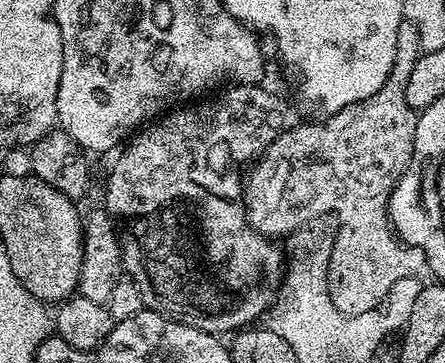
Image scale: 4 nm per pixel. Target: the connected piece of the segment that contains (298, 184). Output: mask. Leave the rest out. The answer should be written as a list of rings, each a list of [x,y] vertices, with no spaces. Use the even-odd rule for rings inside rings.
[[[405,20],[398,32],[398,48],[394,68],[386,84],[374,96],[353,106],[342,108],[336,114],[327,115],[325,122],[308,122],[291,126],[282,131],[268,149],[256,159],[247,171],[244,188],[244,208],[248,212],[248,225],[258,233],[273,240],[280,240],[283,234],[296,230],[304,222],[304,214],[317,210],[324,214],[333,210],[340,214],[340,222],[348,229],[348,286],[349,290],[331,291],[333,304],[344,312],[362,314],[376,310],[391,292],[391,286],[417,273],[415,249],[395,242],[393,227],[388,216],[388,201],[392,189],[410,164],[416,145],[417,111],[410,108],[404,95],[404,85],[408,83],[410,72],[416,59],[420,57],[420,35],[411,21]]]

